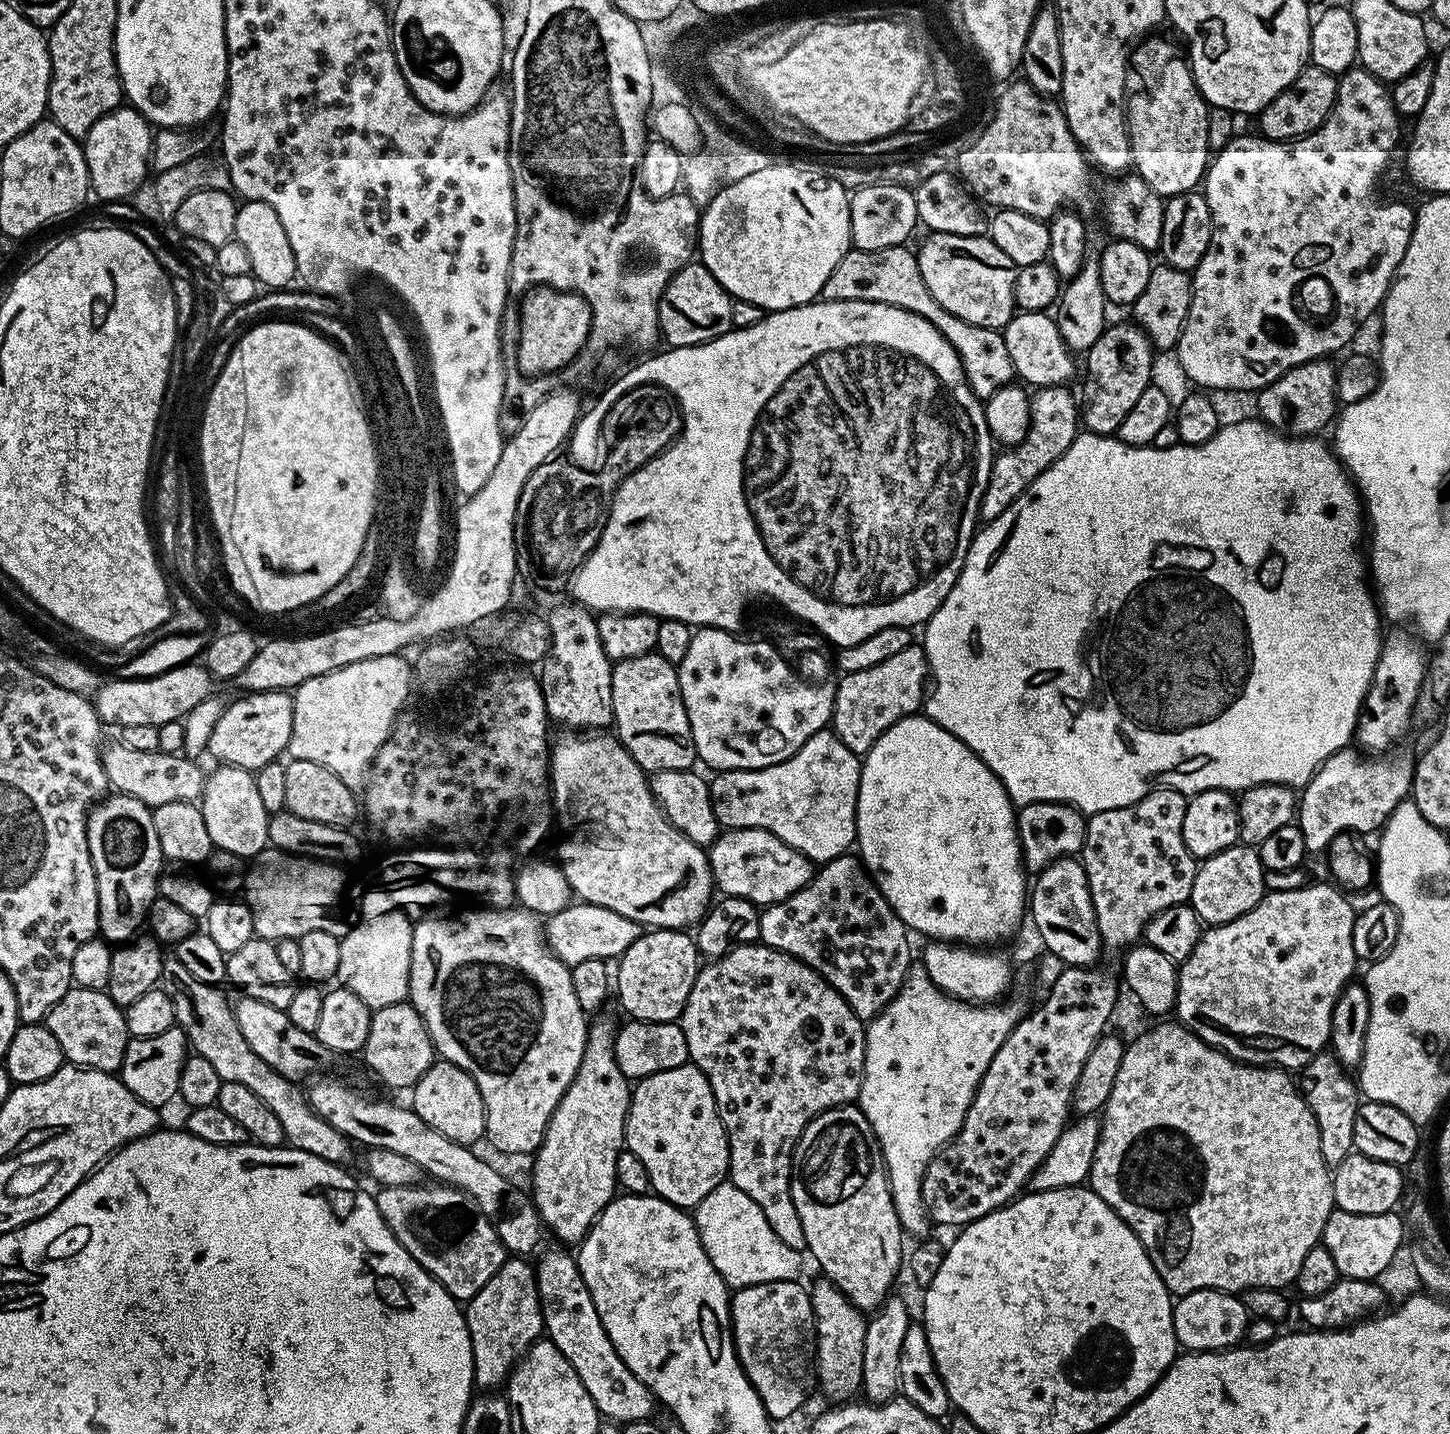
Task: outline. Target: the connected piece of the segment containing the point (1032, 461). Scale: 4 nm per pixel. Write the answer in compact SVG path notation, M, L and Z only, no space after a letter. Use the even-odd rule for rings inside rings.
M1051 384L1045 388L1037 387L1031 393L1030 422L1028 433L1022 442L1005 447L1004 452L995 457L990 470L990 478L986 490L980 499L980 520L987 522L998 518L1006 506L1014 502L1014 498L1021 496L1076 440L1078 435L1078 400L1071 392L1071 387ZM1036 392L1036 393L1035 393Z

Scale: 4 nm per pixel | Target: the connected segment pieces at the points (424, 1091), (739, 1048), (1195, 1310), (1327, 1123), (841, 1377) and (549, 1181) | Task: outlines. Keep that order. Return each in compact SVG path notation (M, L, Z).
M437 1059L433 1062L411 1089L410 1095L412 1111L418 1114L418 1118L422 1118L422 1122L434 1126L438 1134L446 1134L446 1138L469 1146L475 1145L475 1140L485 1135L482 1094L474 1078L470 1078L466 1070L454 1066L449 1060Z
M762 943L739 944L737 948L731 948L724 956L705 963L697 971L696 981L690 990L690 998L686 1002L684 1012L680 1015L679 1025L682 1034L686 1034L686 1046L688 1047L688 1059L696 1067L708 1075L710 1090L714 1094L716 1109L724 1129L728 1135L728 1176L730 1183L738 1186L742 1194L750 1194L754 1202L766 1214L766 1222L770 1222L770 1230L790 1246L790 1250L803 1253L806 1249L806 1233L802 1230L802 1221L798 1219L798 1210L794 1210L792 1201L792 1151L796 1148L796 1139L806 1130L806 1126L820 1112L831 1108L837 1108L843 1104L856 1104L860 1099L862 1090L862 1078L864 1077L864 1030L865 1021L858 1019L854 1010L830 985L818 975L808 964L803 964L798 958L794 958L785 952L779 952L777 948L767 948Z
M1194 1290L1190 1294L1179 1297L1173 1303L1172 1321L1176 1343L1181 1349L1190 1352L1222 1352L1226 1348L1237 1347L1245 1339L1250 1323L1250 1313L1239 1295L1218 1290Z
M1331 1051L1319 1052L1302 1070L1298 1087L1304 1094L1304 1101L1318 1122L1318 1142L1322 1142L1322 1158L1329 1169L1336 1169L1354 1151L1354 1118L1358 1107L1358 1084L1333 1056Z
M827 1278L810 1284L814 1310L814 1372L820 1375L820 1388L832 1402L848 1402L857 1395L862 1382L862 1346L866 1342L868 1320L865 1313L854 1307L850 1298Z
M593 1019L588 1026L588 1037L586 1038L586 1050L582 1054L582 1062L578 1066L578 1070L574 1074L574 1078L570 1082L570 1086L566 1090L566 1094L562 1094L562 1098L558 1102L558 1106L554 1110L554 1114L548 1120L548 1125L544 1131L544 1141L534 1153L536 1161L532 1164L532 1188L530 1187L530 1195L533 1204L536 1206L537 1212L540 1214L540 1222L544 1225L549 1233L553 1232L557 1236L557 1241L563 1242L568 1246L579 1245L584 1235L592 1228L592 1223L602 1214L602 1210L614 1199L618 1192L616 1182L616 1167L618 1166L618 1154L625 1151L624 1131L626 1130L626 1118L628 1117L628 1107L632 1101L632 1088L630 1081L624 1077L622 1070L618 1070L618 1062L614 1058L614 1042L616 1041L617 1021L612 1020L596 1020Z

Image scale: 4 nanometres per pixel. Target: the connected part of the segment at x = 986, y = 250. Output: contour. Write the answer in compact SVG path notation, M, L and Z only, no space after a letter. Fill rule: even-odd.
M931 233L921 248L918 248L920 273L934 298L950 314L962 318L966 323L983 328L1003 329L1004 325L1012 319L1016 308L1014 298L1014 278L1016 277L1016 265L998 250L998 246L987 235L983 236L959 236L958 234Z

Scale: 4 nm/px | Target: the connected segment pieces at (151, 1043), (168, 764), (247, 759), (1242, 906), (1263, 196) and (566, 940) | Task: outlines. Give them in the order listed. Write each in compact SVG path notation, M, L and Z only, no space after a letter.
M174 1026L166 1030L166 1034L154 1034L154 1038L129 1039L118 1075L121 1082L130 1090L130 1094L160 1110L163 1109L163 1104L177 1099L182 1066L189 1055L190 1045L187 1036L182 1029Z
M119 742L105 743L102 759L109 785L119 795L138 798L147 808L153 809L166 802L199 801L204 789L205 769L200 769L195 759L174 752L130 750Z
M287 691L279 692L250 692L239 697L227 705L218 718L218 726L214 726L214 734L210 734L207 755L213 756L220 764L229 764L235 768L247 768L255 770L279 761L280 755L285 755L288 743L290 742L290 730L294 726L294 710L292 709L292 696Z
M1237 842L1233 848L1214 854L1196 869L1191 908L1205 925L1225 924L1258 906L1266 891L1266 873L1255 847Z
M1353 66L1337 79L1332 98L1332 109L1324 119L1317 123L1316 129L1306 136L1293 138L1287 142L1269 140L1256 136L1236 136L1220 153L1209 159L1202 181L1202 191L1206 198L1206 206L1210 206L1212 233L1210 246L1206 246L1206 254L1202 254L1202 262L1191 273L1192 301L1184 329L1176 343L1174 355L1180 359L1180 368L1193 380L1193 385L1201 389L1221 388L1224 392L1255 393L1270 382L1274 382L1286 370L1311 360L1331 357L1331 352L1344 348L1356 336L1360 328L1360 320L1364 320L1372 311L1379 309L1384 296L1392 285L1396 267L1409 252L1408 243L1412 241L1412 227L1416 225L1416 212L1408 204L1399 204L1396 200L1383 200L1376 193L1376 183L1400 140L1401 117L1392 105L1392 98L1385 81L1374 78L1368 71Z
M581 900L564 907L558 914L547 917L543 930L548 948L568 967L584 962L587 958L618 958L644 933L643 925L624 918L617 911Z

